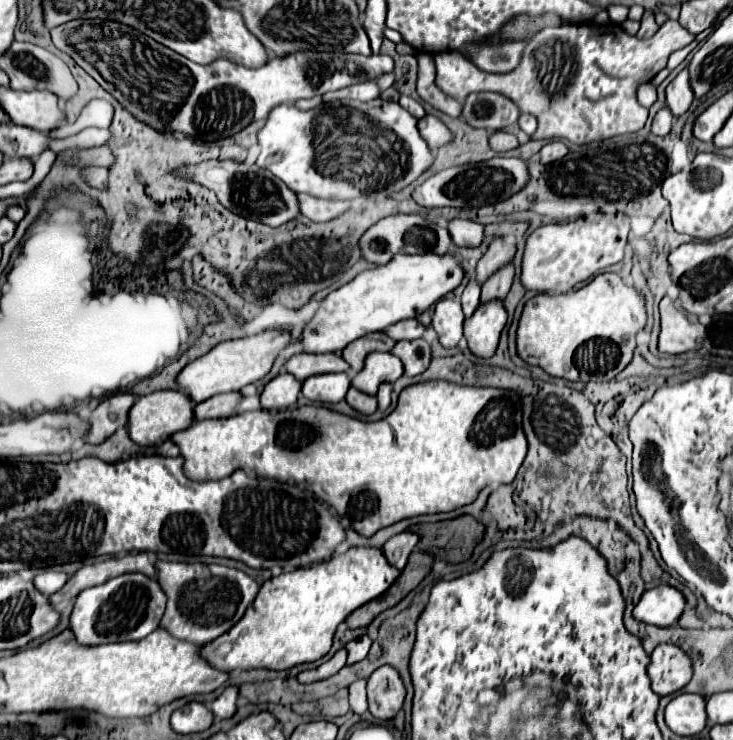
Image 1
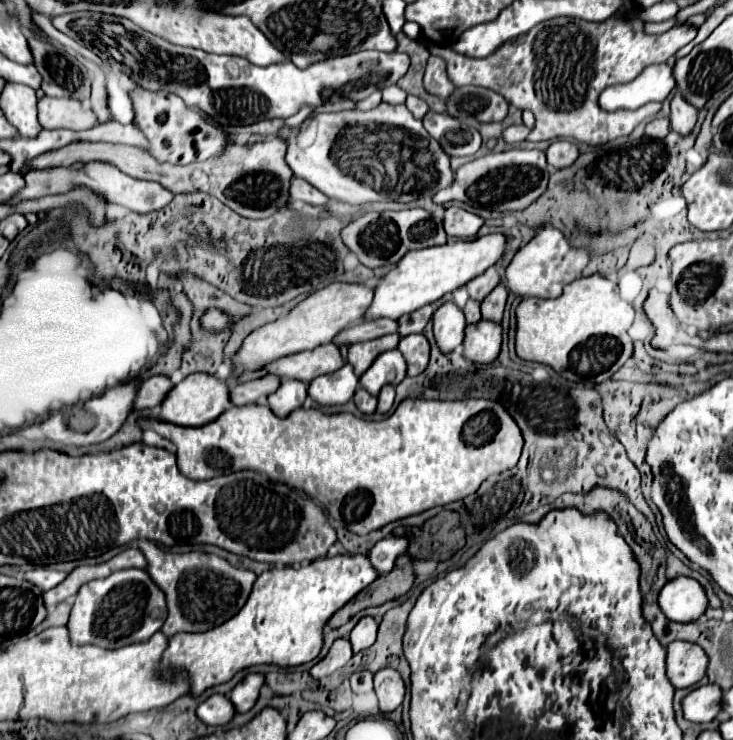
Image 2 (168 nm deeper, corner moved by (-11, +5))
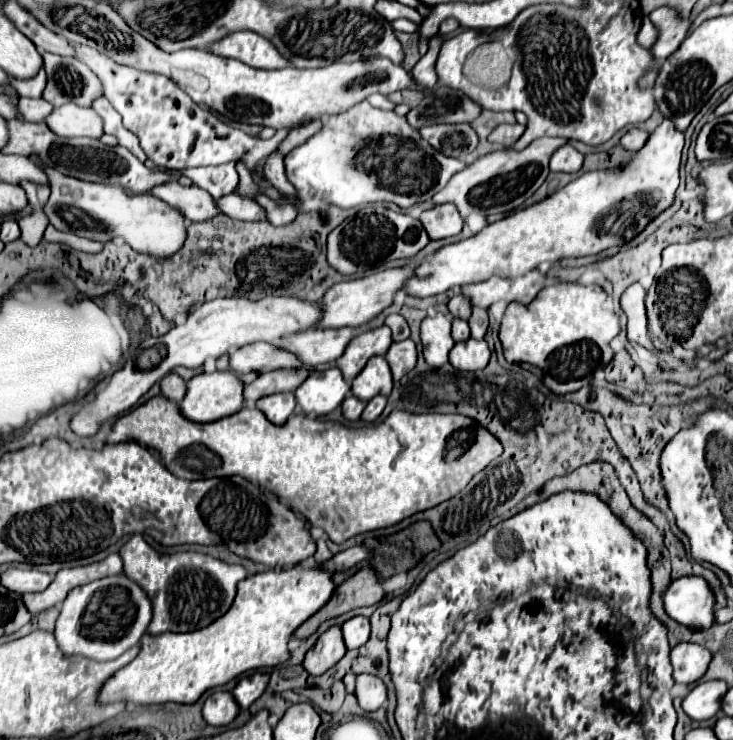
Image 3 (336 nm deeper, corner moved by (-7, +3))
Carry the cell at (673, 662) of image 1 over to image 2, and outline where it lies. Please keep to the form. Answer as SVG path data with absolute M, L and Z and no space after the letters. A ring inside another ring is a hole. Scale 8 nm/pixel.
M672 641L666 655L666 675L676 689L686 689L704 677L708 655L694 643Z

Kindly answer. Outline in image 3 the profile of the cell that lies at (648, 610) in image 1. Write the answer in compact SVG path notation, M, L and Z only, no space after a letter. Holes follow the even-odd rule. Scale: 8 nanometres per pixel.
M680 577L664 593L666 613L684 627L710 629L714 619L714 591L704 577Z

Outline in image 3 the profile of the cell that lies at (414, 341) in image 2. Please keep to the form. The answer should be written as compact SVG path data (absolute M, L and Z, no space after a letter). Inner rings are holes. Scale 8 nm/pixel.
M404 339L398 343L392 343L392 347L388 349L388 353L384 355L390 371L392 371L392 379L400 381L400 377L404 377L404 373L412 371L416 365L416 345L412 339Z

